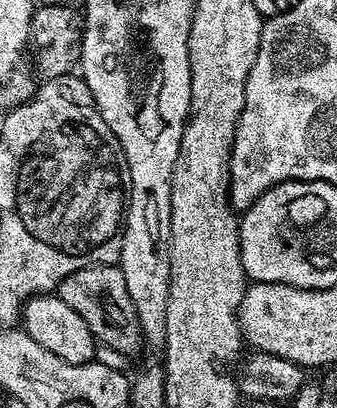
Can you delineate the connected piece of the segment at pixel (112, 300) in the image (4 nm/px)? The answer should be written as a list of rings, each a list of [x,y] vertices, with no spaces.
[[[119,264],[91,265],[66,275],[66,279],[62,279],[58,286],[58,296],[62,303],[74,307],[74,311],[78,311],[82,319],[86,319],[86,327],[90,327],[99,344],[109,345],[127,355],[134,355],[139,351],[142,330],[134,320],[130,287],[126,285],[124,272],[120,270]]]

